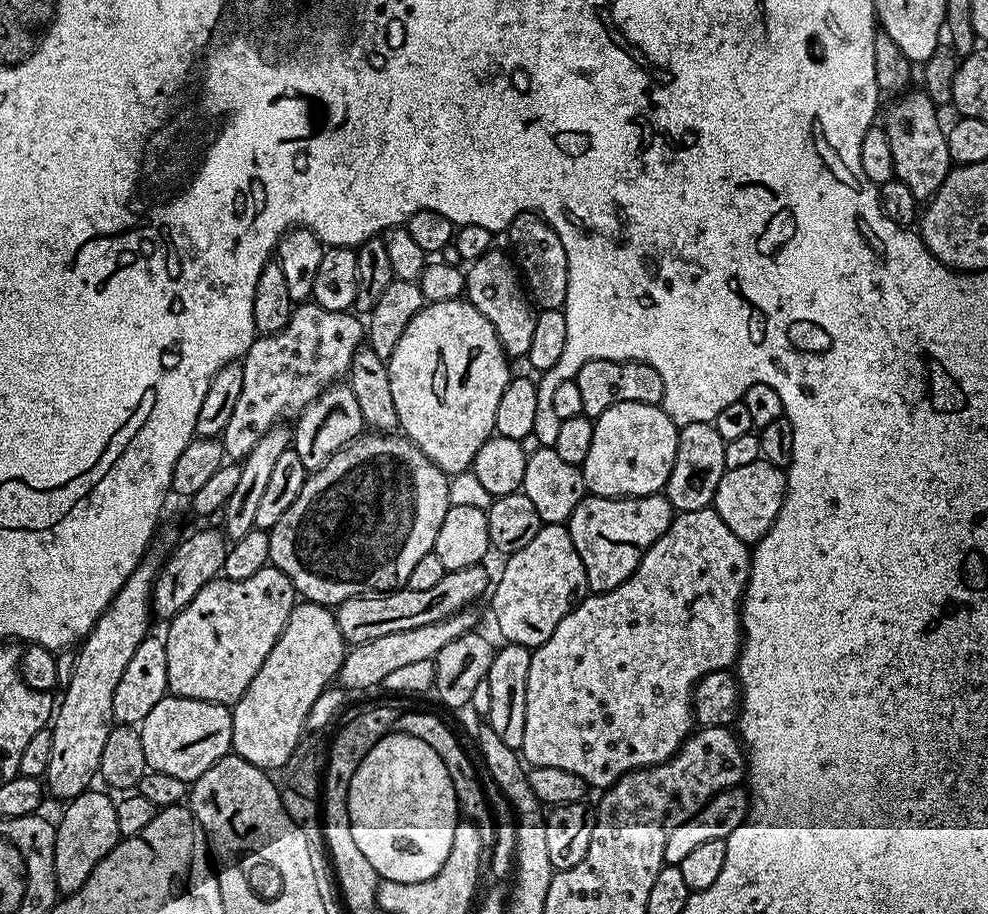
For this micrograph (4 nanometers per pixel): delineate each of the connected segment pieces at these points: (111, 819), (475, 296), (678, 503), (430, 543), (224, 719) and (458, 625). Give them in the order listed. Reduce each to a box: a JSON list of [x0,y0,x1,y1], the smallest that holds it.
[[54,790,122,893],[464,250,537,358],[662,422,725,513],[269,432,451,607],[139,695,232,782],[338,610,476,693]]

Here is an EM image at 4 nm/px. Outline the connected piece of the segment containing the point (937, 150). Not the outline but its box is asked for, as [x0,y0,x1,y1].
[886,92,954,202]

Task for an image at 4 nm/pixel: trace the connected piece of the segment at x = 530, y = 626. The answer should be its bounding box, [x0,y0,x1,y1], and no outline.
[490,524,587,650]

